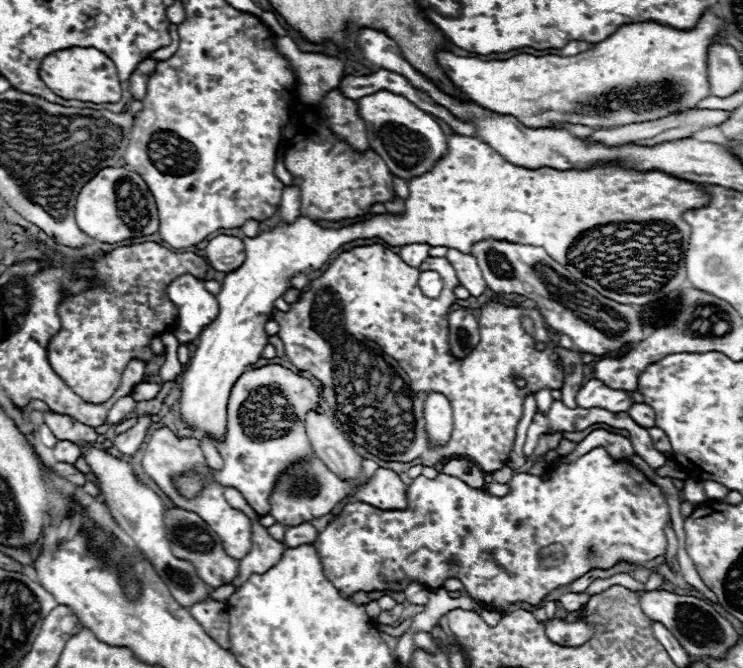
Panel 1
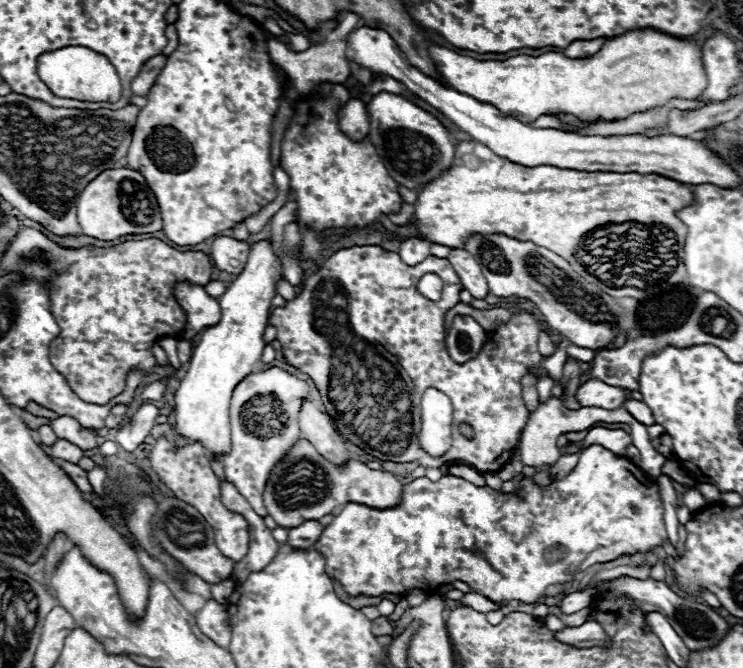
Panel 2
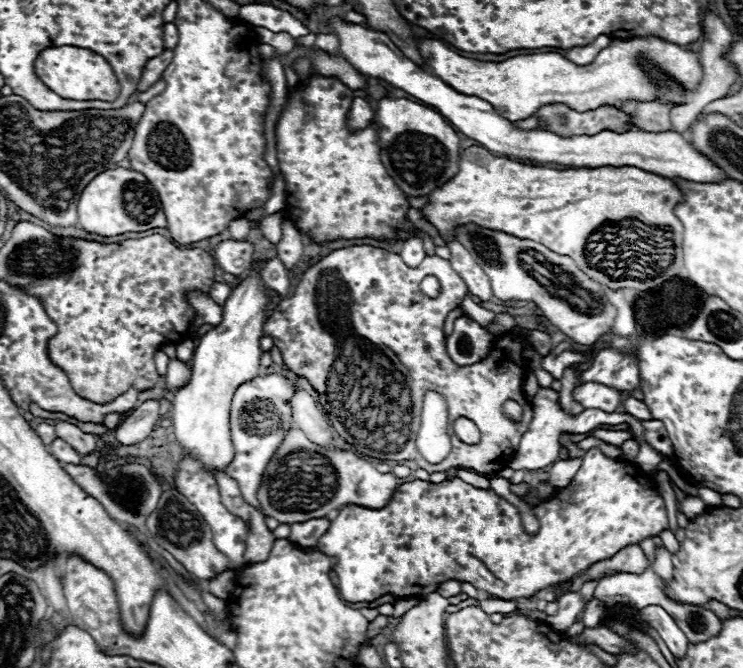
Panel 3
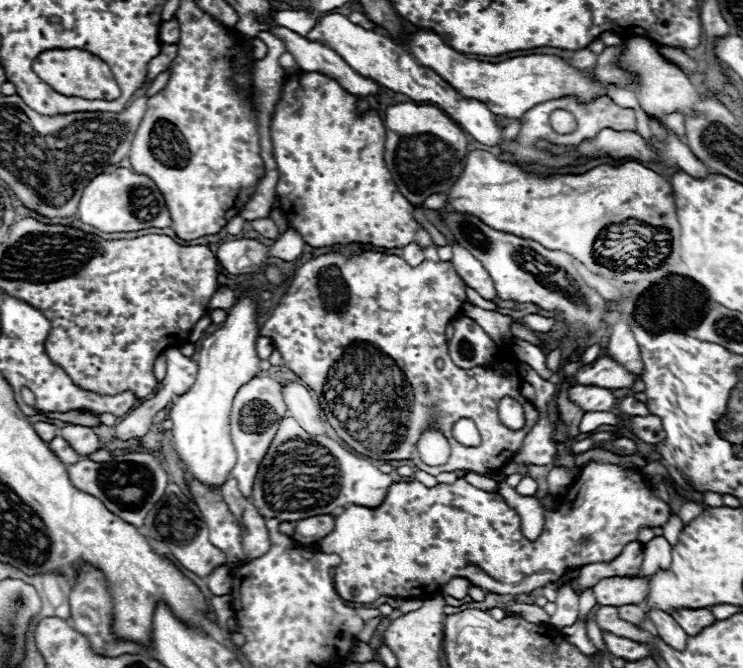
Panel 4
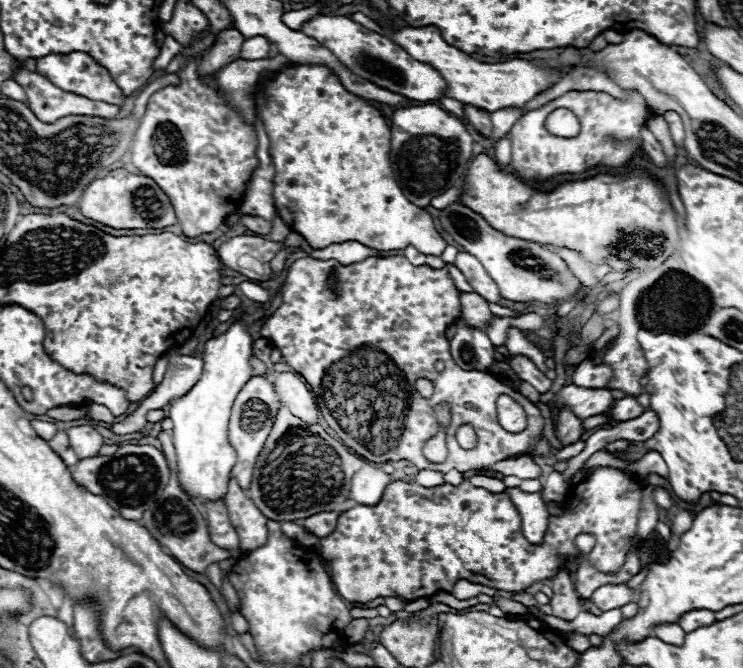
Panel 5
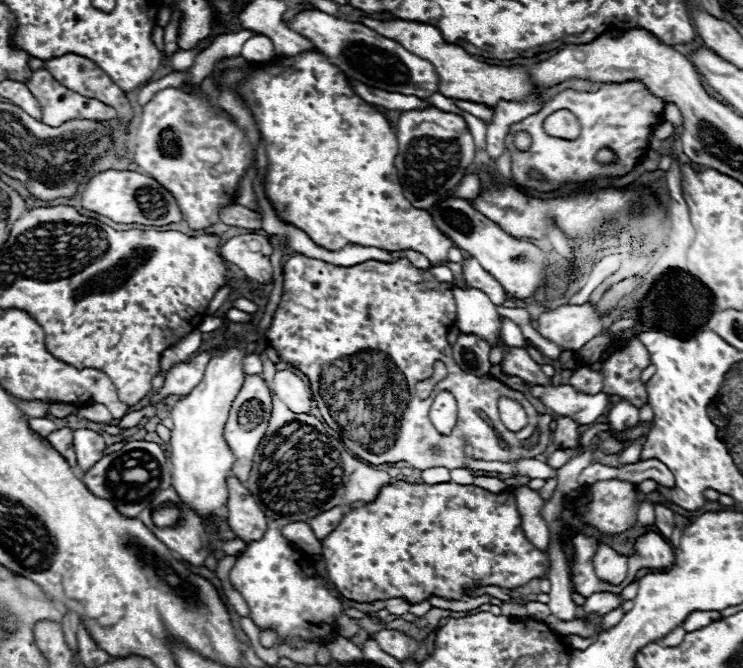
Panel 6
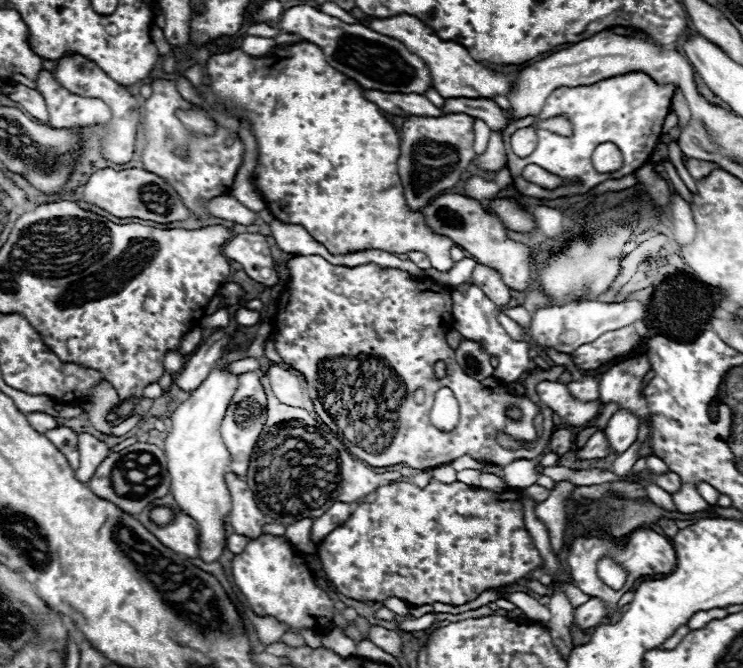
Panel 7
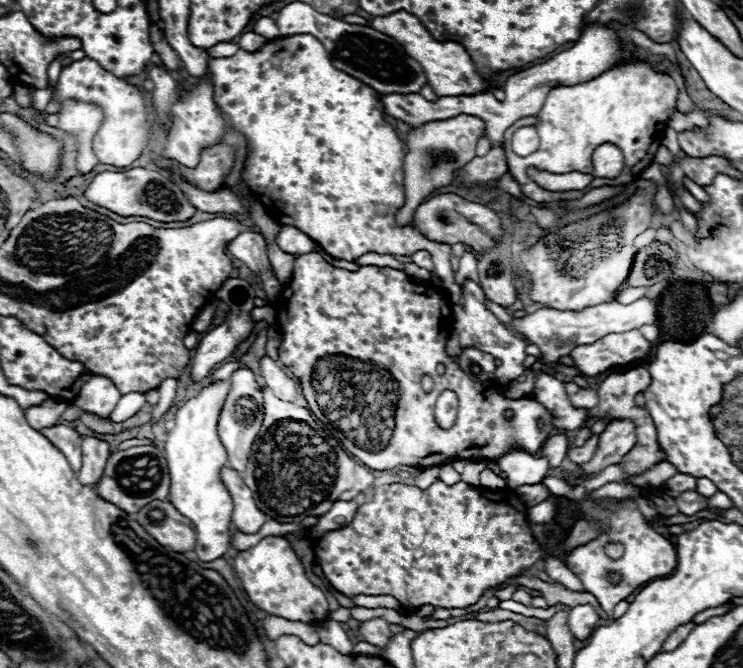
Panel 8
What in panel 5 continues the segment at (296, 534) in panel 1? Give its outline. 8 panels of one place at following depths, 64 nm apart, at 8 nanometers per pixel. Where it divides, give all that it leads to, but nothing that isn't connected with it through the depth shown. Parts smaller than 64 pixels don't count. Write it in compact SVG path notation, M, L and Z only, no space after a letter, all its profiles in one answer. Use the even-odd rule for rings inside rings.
M320 512L320 514L316 514L316 516L310 516L308 520L300 520L300 524L302 524L308 532L312 532L314 536L324 538L324 536L328 536L328 534L334 532L338 516L340 516L338 512Z

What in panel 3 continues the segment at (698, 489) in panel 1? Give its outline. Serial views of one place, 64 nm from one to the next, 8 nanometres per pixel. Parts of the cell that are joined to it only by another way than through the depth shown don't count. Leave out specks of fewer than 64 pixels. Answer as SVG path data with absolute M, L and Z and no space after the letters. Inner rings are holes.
M688 496L684 502L680 502L680 512L686 514L688 520L696 518L698 514L702 514L704 508L706 508L706 506L704 506L704 502L702 502L698 496L696 496L696 498L694 498L694 496Z

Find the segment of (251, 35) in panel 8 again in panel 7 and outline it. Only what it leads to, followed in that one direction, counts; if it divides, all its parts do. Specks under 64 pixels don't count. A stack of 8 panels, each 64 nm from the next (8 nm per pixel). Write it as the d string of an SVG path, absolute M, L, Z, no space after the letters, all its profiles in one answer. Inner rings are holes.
M246 36L242 40L242 50L248 52L250 56L264 56L265 54L272 51L274 48L274 39L264 38L260 36Z

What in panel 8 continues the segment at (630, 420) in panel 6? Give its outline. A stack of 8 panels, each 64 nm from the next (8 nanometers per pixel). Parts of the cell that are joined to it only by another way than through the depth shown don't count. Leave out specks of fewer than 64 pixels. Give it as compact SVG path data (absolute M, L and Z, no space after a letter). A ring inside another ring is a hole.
M630 420L608 424L608 428L600 434L596 454L592 456L592 460L580 466L578 474L590 478L592 474L602 472L610 464L618 464L622 456L634 446L634 442L636 442L636 434L634 434L634 424Z

